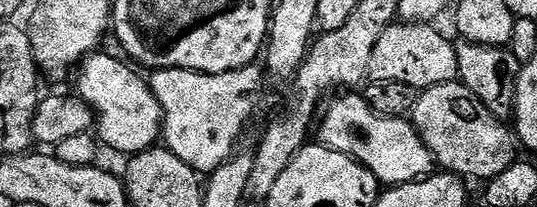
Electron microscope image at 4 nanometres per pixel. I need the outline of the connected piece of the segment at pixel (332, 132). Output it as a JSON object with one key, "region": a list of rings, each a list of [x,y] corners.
{"region":[[[359,94],[336,96],[339,97],[335,101],[332,99],[326,105],[327,113],[325,113],[325,108],[318,121],[318,143],[361,162],[361,166],[368,168],[383,186],[408,184],[414,180],[424,180],[426,176],[432,175],[431,151],[425,146],[425,142],[410,119],[378,116]]]}

